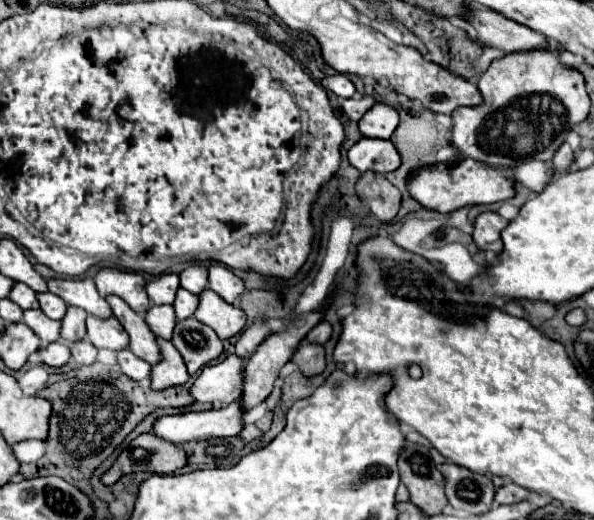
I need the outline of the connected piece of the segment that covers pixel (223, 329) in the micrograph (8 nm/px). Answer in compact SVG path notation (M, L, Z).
M203 289L199 293L199 307L193 313L193 317L209 325L219 339L229 339L237 335L247 321L247 315L241 307L225 303L225 299L221 299L211 289Z

